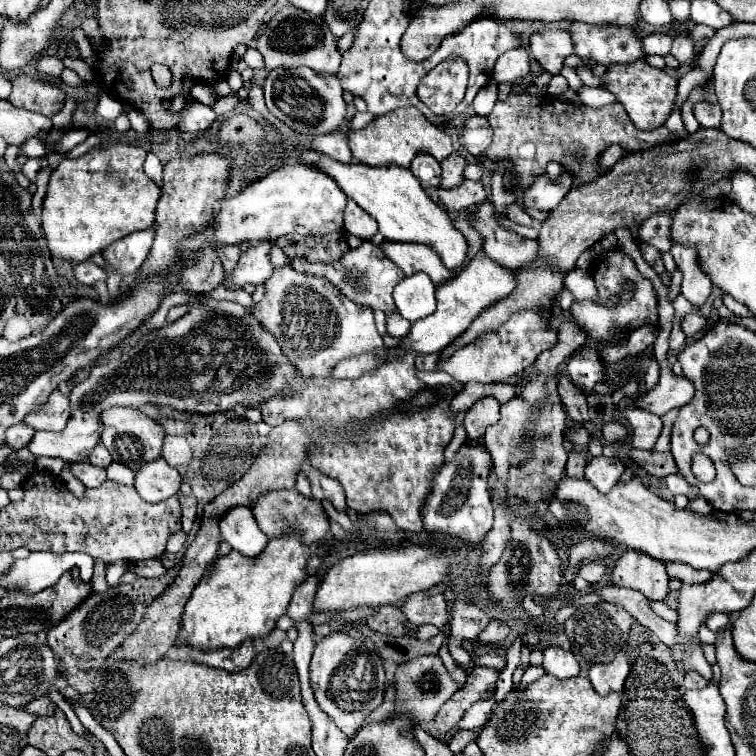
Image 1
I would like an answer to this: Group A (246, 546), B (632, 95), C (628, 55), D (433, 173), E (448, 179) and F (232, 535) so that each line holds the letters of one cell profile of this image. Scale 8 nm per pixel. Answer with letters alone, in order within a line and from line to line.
A F
B
C
D
E

